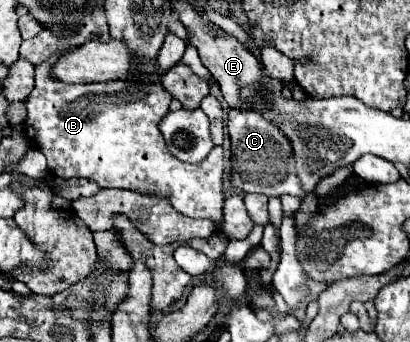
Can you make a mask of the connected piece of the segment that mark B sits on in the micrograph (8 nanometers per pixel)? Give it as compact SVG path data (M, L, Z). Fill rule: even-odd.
M62 46L46 60L46 63L42 63L42 65L36 67L36 85L34 85L32 93L26 99L27 118L24 124L24 130L27 137L34 139L36 145L40 147L40 151L46 155L48 169L56 177L64 177L64 179L70 179L70 177L86 177L90 181L96 181L100 187L118 187L118 189L128 189L128 191L136 191L136 193L144 193L144 195L164 197L164 199L168 199L170 205L174 205L174 209L178 209L178 213L182 213L186 217L194 217L194 219L210 219L210 221L214 221L216 227L222 227L222 205L224 205L224 197L222 197L224 153L222 153L222 147L214 147L210 151L210 155L202 163L198 163L198 165L190 165L190 163L178 161L174 155L170 155L170 151L166 149L164 139L162 139L162 135L158 131L158 123L170 111L168 105L172 101L172 97L166 93L166 89L162 85L156 85L156 83L150 83L150 81L146 81L144 85L140 81L132 81L132 83L130 81L106 81L106 83L88 83L88 85L66 85L62 81L50 79L50 69L56 64L58 57L68 49L68 47Z

